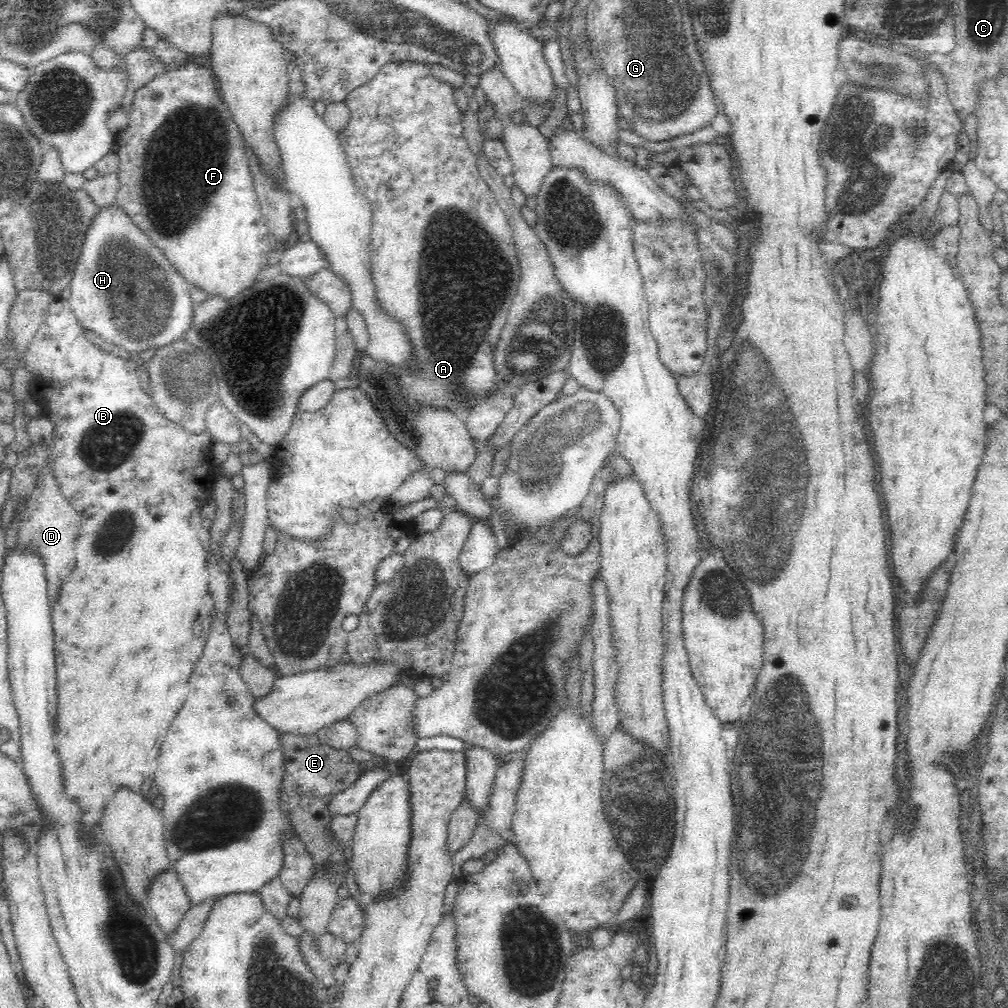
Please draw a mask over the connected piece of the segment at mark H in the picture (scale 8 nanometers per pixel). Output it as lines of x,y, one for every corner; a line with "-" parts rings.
116,202
96,208
96,214
84,234
69,286
72,289
69,306
81,325
115,345
120,352
126,350
139,354
149,348
168,346
181,339
195,319
191,284

